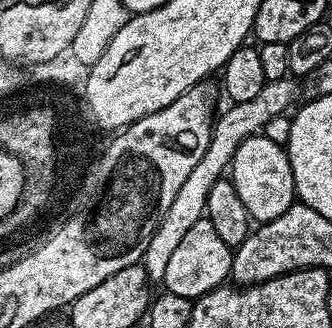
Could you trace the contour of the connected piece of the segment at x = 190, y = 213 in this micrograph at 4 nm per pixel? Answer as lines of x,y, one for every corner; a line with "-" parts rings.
290,75
277,81
266,80
258,96
251,97
248,101
230,104
229,108
216,116
211,141
208,143
207,152
203,153
203,161
199,161
199,164
191,169
190,176
183,181
182,188
176,193
175,200
171,201
170,208
164,214
155,236
148,242
141,264
152,284
159,285
164,282
168,260
173,250
180,244
180,239
184,238
184,234
192,225
204,218
207,195
211,191
211,186
215,185
215,181
221,179
232,166
235,151
242,141
262,132
271,119
286,114
296,104
295,99
299,89
297,83
298,80

